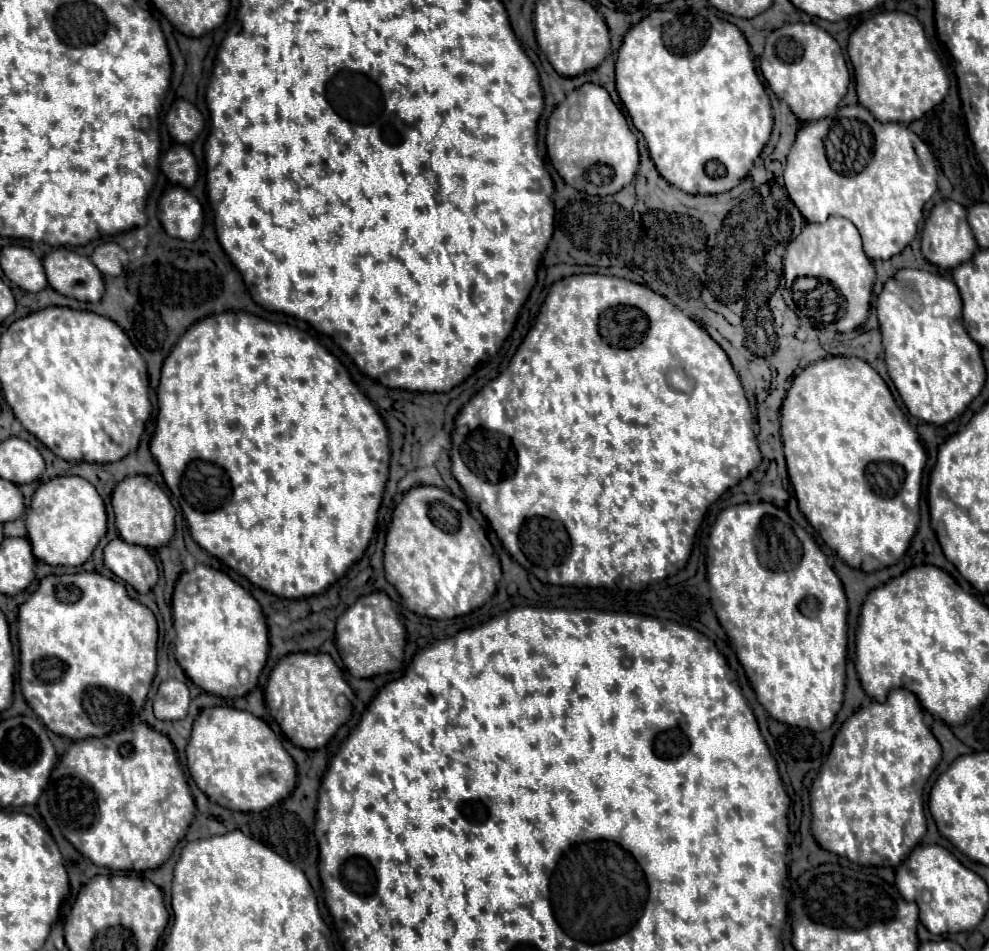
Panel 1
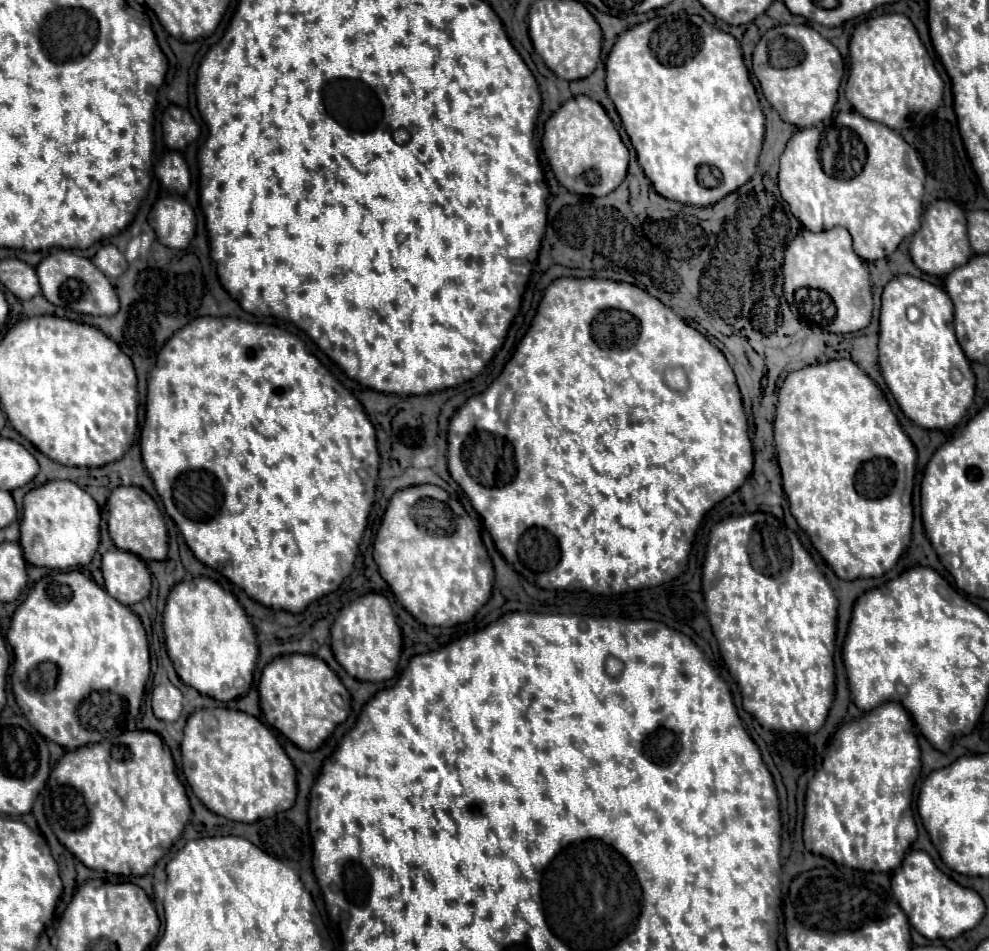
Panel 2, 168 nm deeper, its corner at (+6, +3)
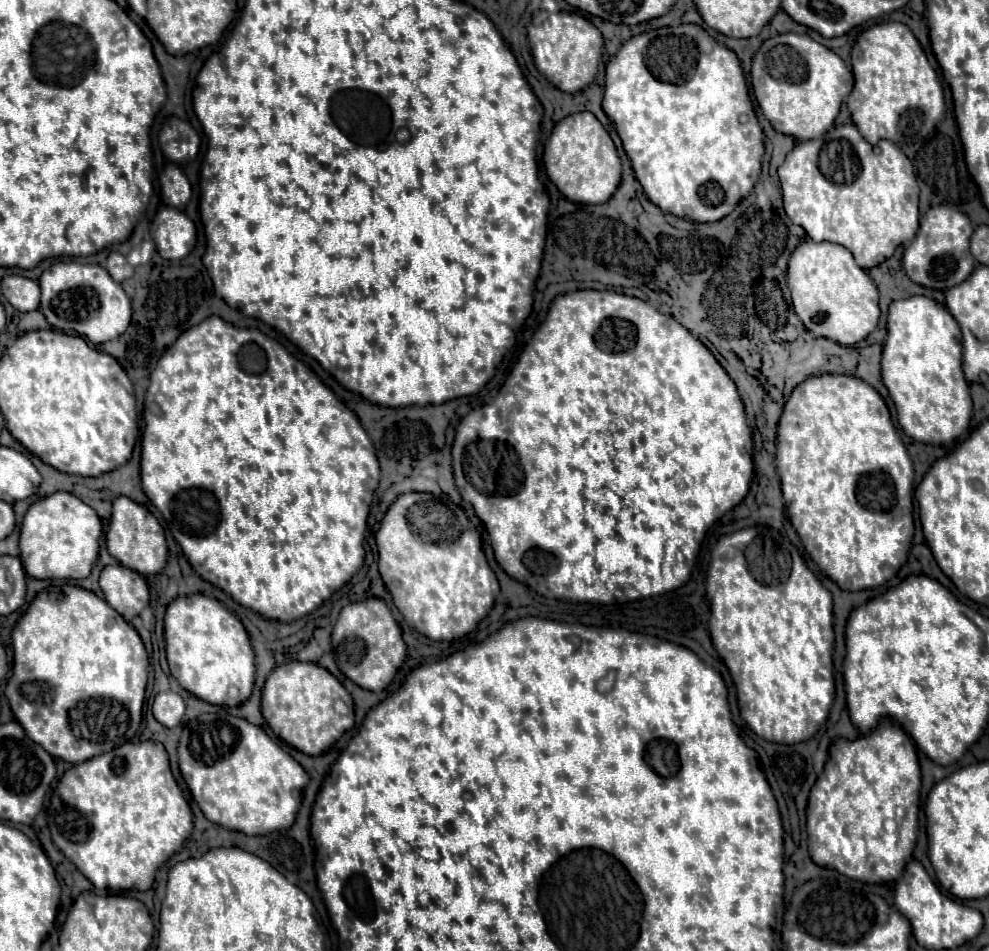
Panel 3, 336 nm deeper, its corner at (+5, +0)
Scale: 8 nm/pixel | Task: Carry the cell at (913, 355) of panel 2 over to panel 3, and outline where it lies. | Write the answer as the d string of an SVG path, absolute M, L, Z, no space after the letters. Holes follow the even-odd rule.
M913 295L889 305L881 375L897 407L897 421L909 437L923 443L949 443L967 429L973 401L961 369L959 325L935 299Z

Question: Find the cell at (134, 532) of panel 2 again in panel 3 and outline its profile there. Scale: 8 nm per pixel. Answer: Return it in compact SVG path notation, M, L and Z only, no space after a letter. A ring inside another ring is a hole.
M121 495L113 501L113 513L109 519L109 529L105 535L109 553L123 563L125 567L131 567L133 571L139 571L141 575L159 573L167 563L167 543L163 535L163 527L155 519L153 513L141 503L135 503L133 499Z

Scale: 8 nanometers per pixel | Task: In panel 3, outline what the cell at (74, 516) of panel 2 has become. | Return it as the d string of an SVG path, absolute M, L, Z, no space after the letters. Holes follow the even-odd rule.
M67 491L51 493L35 501L21 523L23 567L35 579L83 579L99 557L101 533L103 525L93 507Z

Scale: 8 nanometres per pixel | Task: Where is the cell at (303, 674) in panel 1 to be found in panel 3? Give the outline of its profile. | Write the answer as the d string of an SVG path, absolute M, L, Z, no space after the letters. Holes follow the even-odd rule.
M289 661L277 667L265 681L261 709L273 733L305 755L321 755L343 735L343 731L354 727L351 695L317 663Z

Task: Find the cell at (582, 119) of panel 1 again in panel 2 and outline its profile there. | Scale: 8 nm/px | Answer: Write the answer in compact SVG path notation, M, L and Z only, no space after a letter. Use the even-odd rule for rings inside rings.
M574 96L544 124L542 150L556 180L580 196L606 196L618 188L628 170L628 150L604 108L588 96Z

